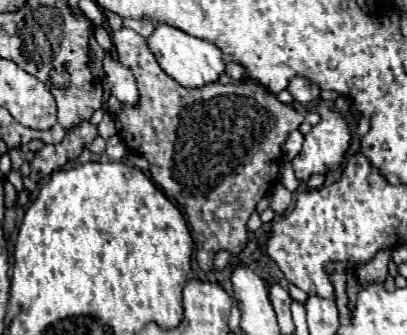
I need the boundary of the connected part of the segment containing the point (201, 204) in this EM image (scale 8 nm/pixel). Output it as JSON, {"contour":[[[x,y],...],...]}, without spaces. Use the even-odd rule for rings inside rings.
{"contour":[[[121,28],[113,32],[113,44],[117,58],[125,68],[129,68],[137,80],[141,104],[137,108],[125,108],[115,118],[117,134],[123,138],[129,150],[141,154],[151,164],[151,178],[161,190],[187,214],[187,220],[193,230],[193,240],[197,246],[197,264],[203,272],[213,270],[213,254],[227,250],[237,256],[247,244],[247,220],[255,212],[257,202],[277,184],[277,164],[283,158],[283,144],[287,136],[299,128],[303,114],[293,106],[279,102],[267,88],[255,84],[249,78],[239,80],[239,84],[207,84],[201,88],[185,88],[167,76],[157,64],[155,56],[147,48],[147,40],[131,28]],[[257,152],[267,152],[271,164],[275,164],[269,176],[265,172],[265,160],[257,162],[259,172],[247,172],[247,164],[253,162]]]}

